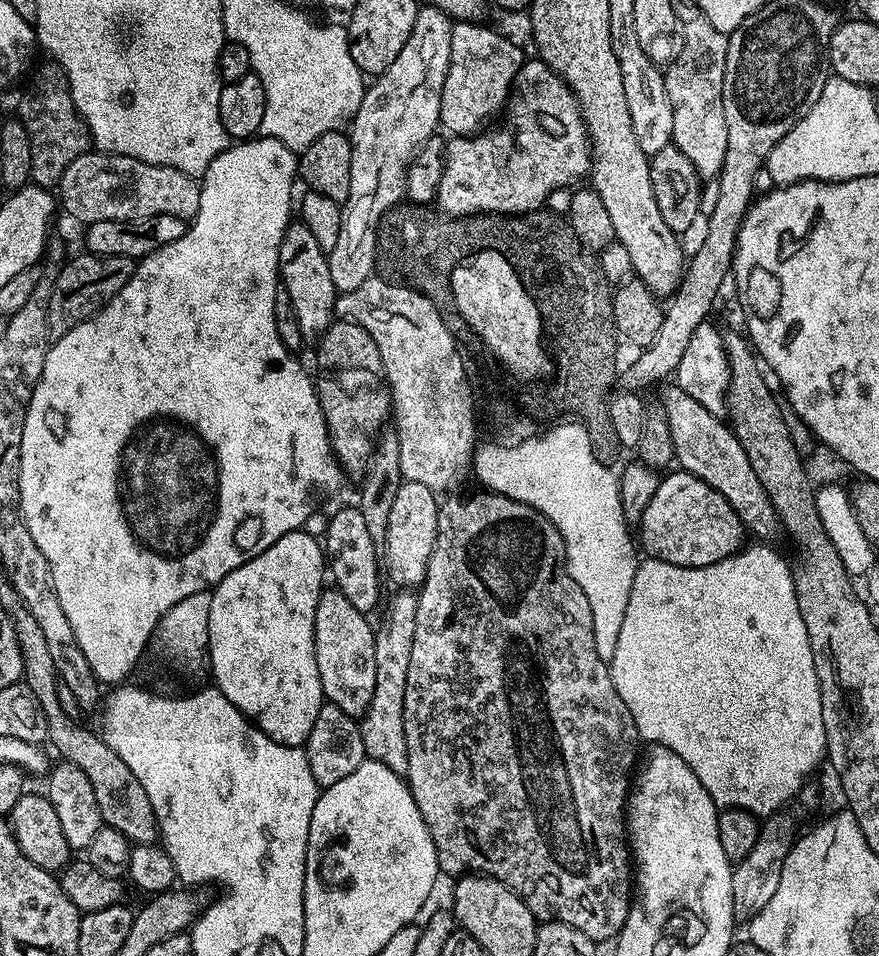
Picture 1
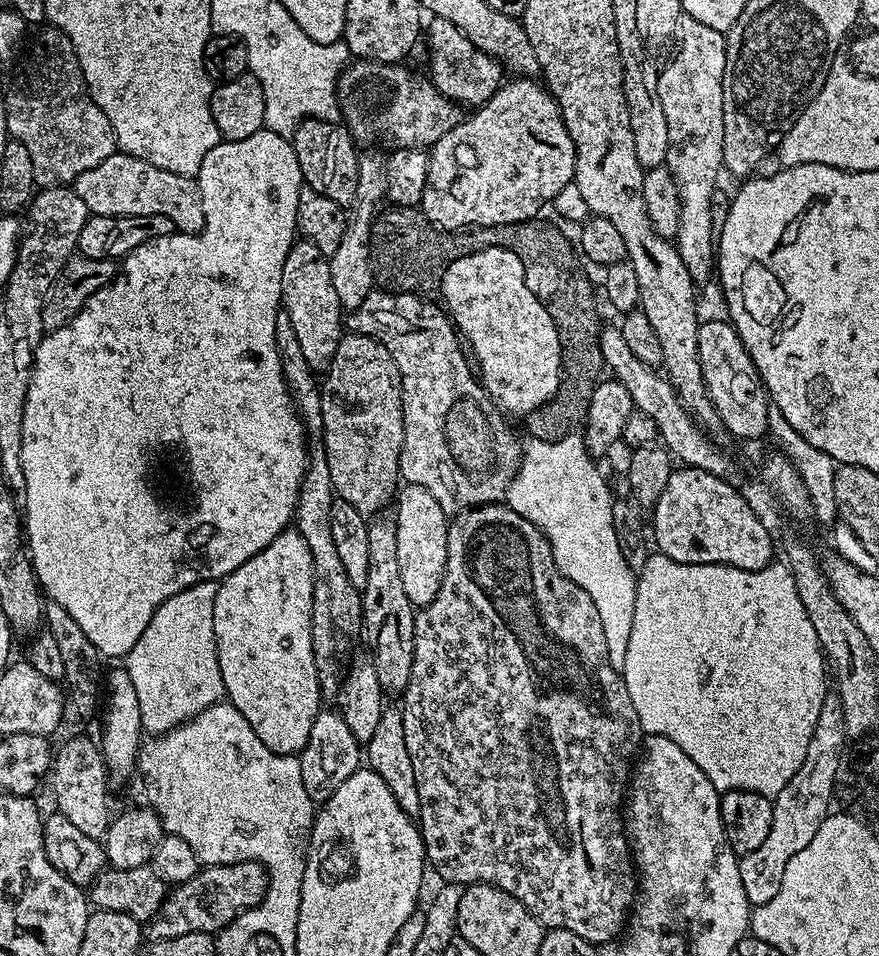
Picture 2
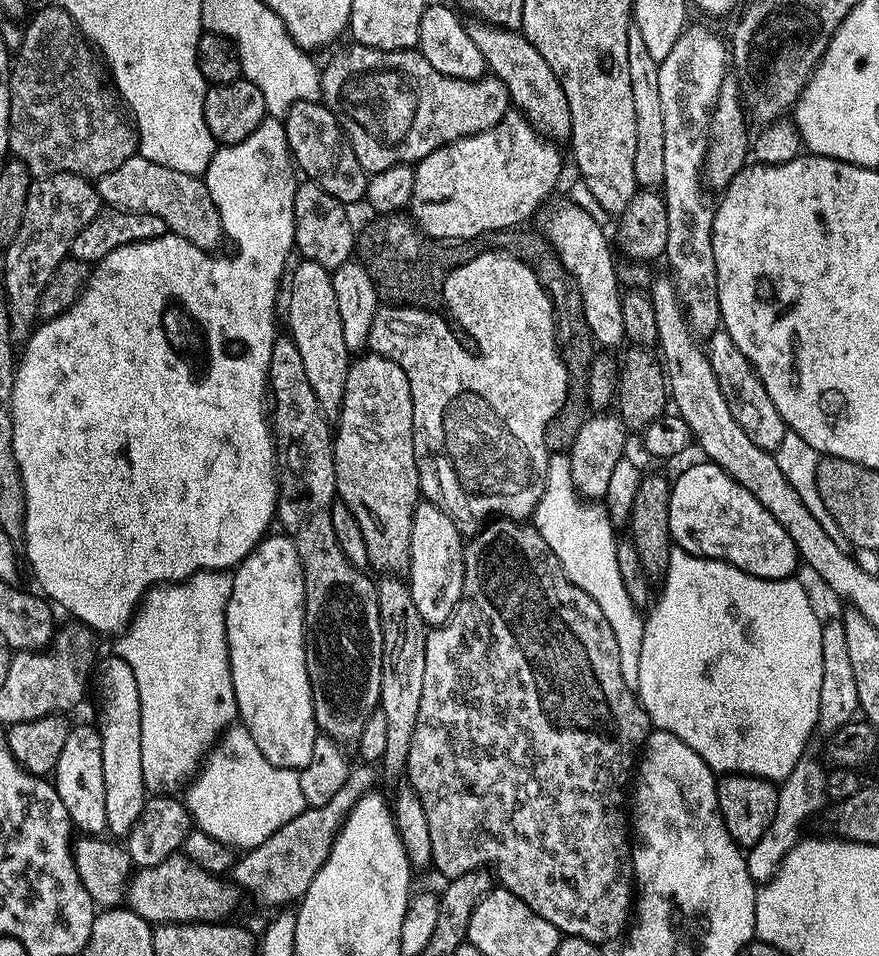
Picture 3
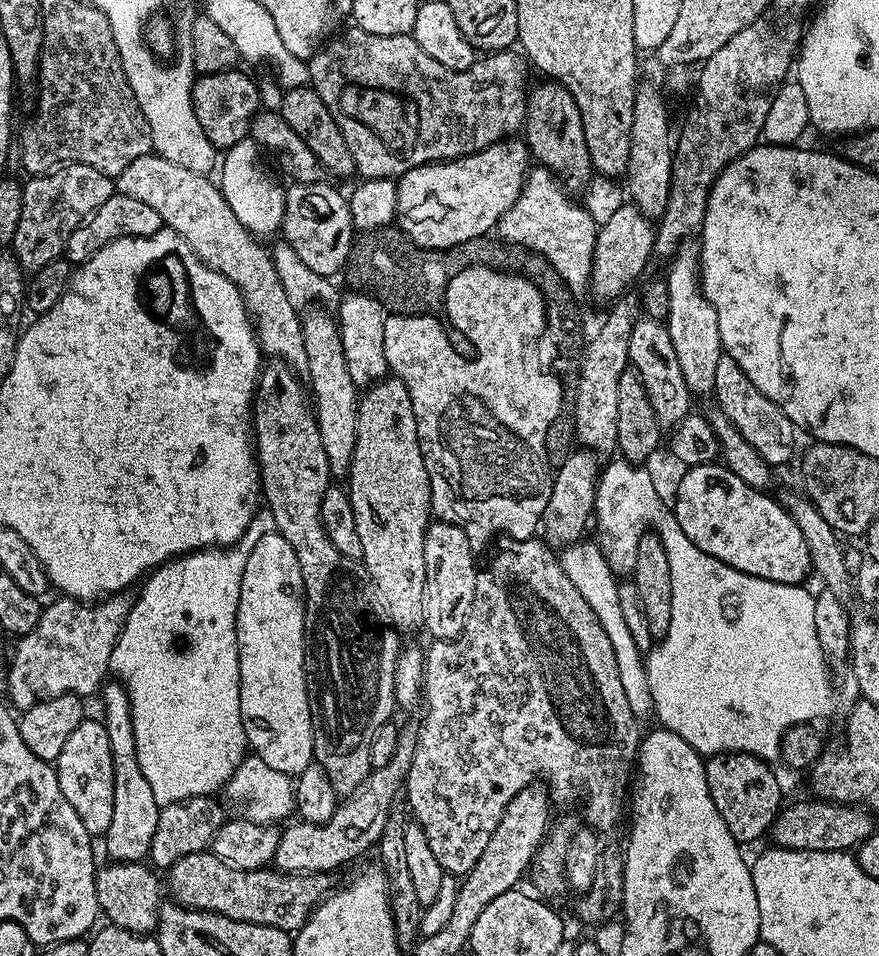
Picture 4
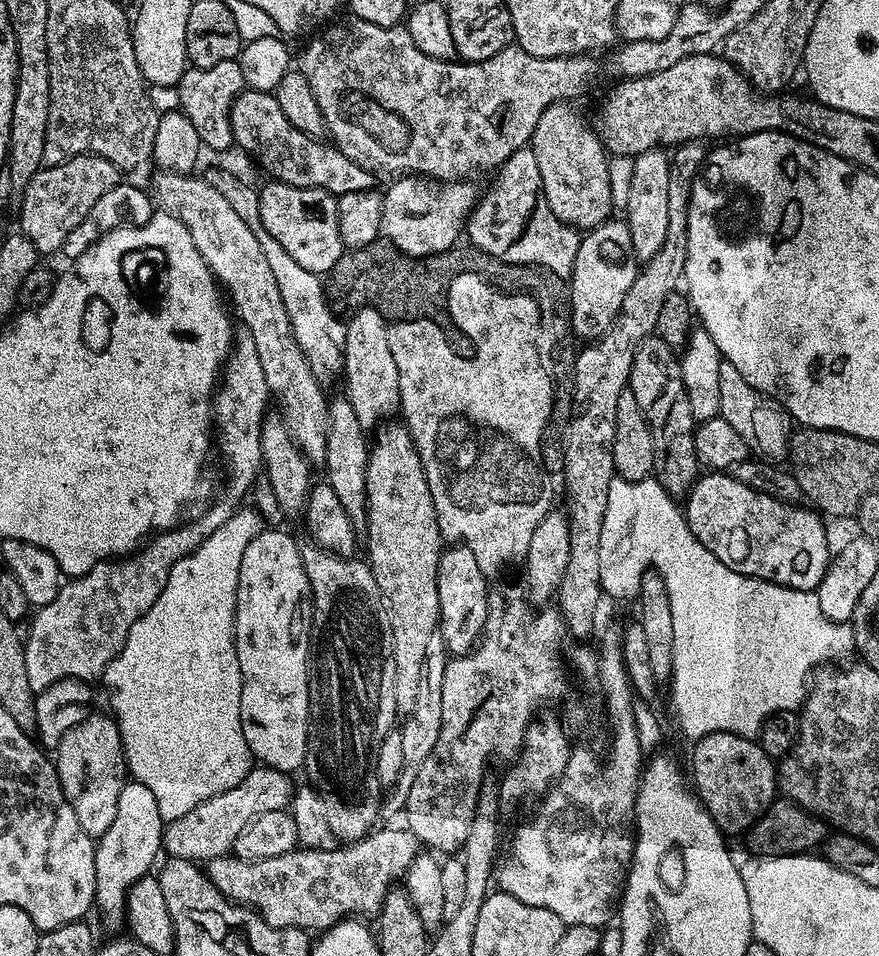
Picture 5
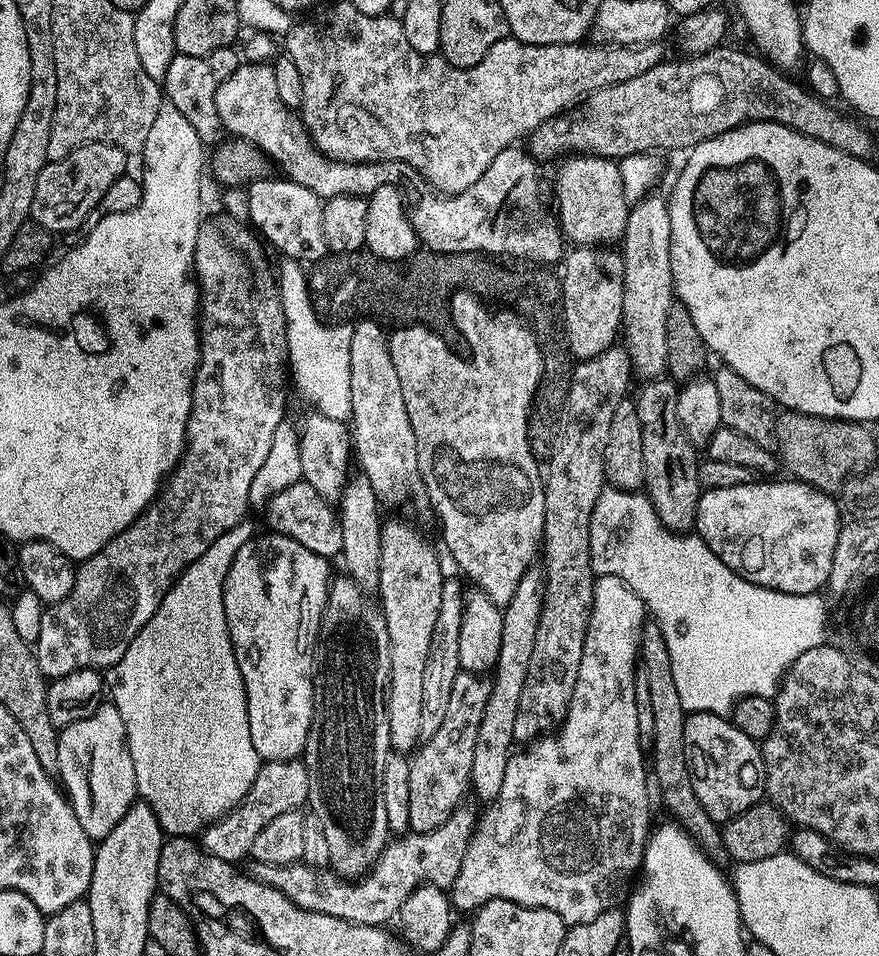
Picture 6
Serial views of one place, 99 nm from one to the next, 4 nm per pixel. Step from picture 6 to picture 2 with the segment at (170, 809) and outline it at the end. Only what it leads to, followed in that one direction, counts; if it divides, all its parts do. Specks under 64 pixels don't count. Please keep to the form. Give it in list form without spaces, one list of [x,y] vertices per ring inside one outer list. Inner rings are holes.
[[[203,580],[162,602],[150,618],[150,626],[142,630],[142,638],[123,657],[122,666],[134,682],[134,694],[138,694],[138,710],[142,718],[142,729],[148,734],[163,734],[171,728],[179,728],[194,719],[202,710],[221,703],[225,699],[222,670],[218,666],[218,650],[214,638],[214,598],[217,581]]]

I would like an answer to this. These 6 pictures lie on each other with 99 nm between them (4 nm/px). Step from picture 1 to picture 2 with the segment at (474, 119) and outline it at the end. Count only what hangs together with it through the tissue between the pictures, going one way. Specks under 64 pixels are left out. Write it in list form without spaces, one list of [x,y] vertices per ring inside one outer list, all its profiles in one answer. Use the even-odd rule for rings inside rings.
[[[432,16],[426,24],[426,40],[432,51],[432,76],[430,82],[448,100],[455,100],[461,106],[479,106],[486,103],[500,88],[502,69],[500,61],[486,54],[454,26],[454,22],[446,22],[446,18]]]

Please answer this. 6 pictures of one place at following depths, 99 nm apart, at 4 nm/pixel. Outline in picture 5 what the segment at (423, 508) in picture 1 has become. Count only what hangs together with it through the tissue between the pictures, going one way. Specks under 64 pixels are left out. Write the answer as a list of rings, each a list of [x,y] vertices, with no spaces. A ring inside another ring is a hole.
[[[457,543],[441,551],[436,581],[440,607],[438,631],[453,657],[465,656],[476,647],[480,633],[484,631],[484,622],[488,617],[489,577],[484,576],[482,570],[478,570],[478,562],[475,561],[474,554],[470,554],[467,546]]]

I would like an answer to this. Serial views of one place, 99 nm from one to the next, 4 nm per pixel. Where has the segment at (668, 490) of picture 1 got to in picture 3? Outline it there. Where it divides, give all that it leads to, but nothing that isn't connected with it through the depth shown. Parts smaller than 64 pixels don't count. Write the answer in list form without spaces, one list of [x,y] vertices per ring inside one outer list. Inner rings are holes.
[[[711,462],[692,464],[680,477],[671,481],[669,490],[669,534],[675,547],[686,550],[691,556],[707,556],[709,560],[725,560],[738,570],[763,580],[787,580],[798,565],[796,547],[786,530],[778,526],[778,518],[746,490],[724,468]]]

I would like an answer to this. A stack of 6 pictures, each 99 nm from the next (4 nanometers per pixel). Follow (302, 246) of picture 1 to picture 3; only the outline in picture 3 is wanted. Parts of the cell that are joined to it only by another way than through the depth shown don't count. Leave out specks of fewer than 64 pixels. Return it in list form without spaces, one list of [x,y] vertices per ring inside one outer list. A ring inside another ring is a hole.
[[[301,259],[296,269],[291,269],[292,285],[288,288],[288,328],[287,335],[298,346],[302,353],[302,367],[306,369],[306,378],[314,390],[314,398],[318,398],[318,406],[325,417],[335,418],[340,414],[342,394],[346,394],[346,374],[350,363],[350,353],[346,346],[346,338],[342,335],[342,314],[338,314],[338,301],[334,295],[334,282],[329,269],[318,266],[318,262]]]

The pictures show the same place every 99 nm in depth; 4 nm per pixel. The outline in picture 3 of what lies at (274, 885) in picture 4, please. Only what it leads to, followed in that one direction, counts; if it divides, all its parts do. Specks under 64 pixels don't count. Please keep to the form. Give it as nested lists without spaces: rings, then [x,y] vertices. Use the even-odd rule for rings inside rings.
[[[175,854],[156,866],[133,871],[126,889],[126,904],[153,926],[190,924],[193,922],[224,922],[240,904],[242,893],[231,879],[199,868],[197,864]]]

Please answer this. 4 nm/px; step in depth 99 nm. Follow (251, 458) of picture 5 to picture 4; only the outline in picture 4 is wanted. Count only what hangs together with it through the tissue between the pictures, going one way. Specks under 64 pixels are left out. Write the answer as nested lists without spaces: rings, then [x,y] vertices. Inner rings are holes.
[[[128,594],[105,596],[95,602],[56,599],[60,600],[41,611],[38,626],[15,641],[16,653],[11,653],[7,667],[6,691],[13,709],[23,710],[39,700],[58,698],[62,694],[81,698],[89,698],[95,692],[97,695],[109,675],[110,654],[134,603]]]

